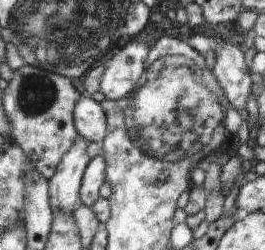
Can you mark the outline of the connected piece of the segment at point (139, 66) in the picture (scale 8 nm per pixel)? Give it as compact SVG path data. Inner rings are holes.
M133 39L125 45L117 55L113 57L106 64L106 70L103 72L100 81L100 91L105 95L107 100L120 100L135 93L139 84L137 81L141 79L146 71L145 59L150 50L152 43L144 43Z

